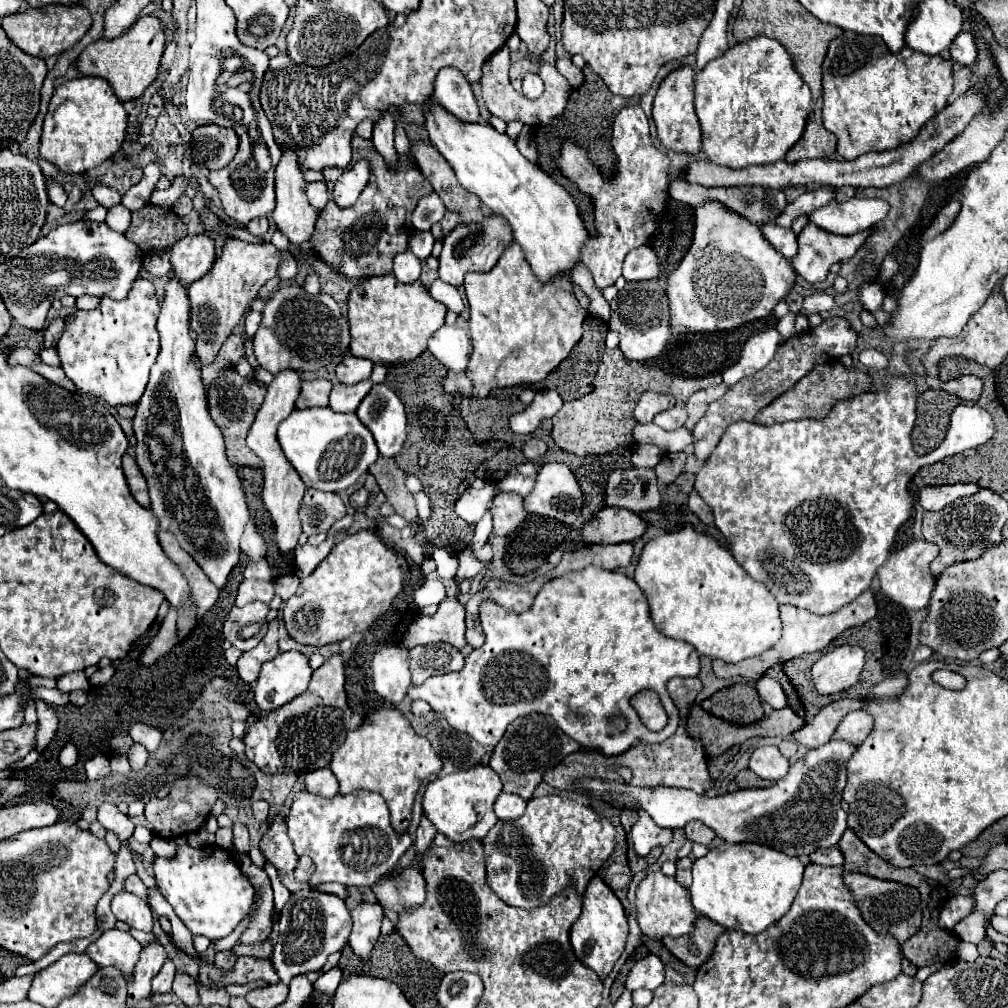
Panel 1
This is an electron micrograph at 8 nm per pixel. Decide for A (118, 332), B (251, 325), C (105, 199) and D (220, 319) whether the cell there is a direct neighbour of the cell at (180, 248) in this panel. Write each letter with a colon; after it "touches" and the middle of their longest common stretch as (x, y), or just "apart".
A: apart
B: apart
C: apart
D: touches (203, 274)

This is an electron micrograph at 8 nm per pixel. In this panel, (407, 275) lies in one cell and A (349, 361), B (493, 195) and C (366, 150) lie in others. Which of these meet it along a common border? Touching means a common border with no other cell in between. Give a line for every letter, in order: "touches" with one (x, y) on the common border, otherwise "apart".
A: apart
B: apart
C: touches (393, 258)

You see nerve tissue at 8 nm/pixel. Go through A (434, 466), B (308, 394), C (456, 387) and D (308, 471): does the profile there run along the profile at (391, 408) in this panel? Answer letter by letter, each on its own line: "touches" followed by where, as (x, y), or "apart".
A: touches (405, 413)
B: apart
C: apart
D: touches (369, 431)

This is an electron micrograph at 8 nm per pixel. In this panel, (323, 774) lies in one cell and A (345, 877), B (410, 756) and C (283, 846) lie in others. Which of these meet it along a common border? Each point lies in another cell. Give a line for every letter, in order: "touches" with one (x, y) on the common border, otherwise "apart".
A: touches (320, 795)
B: touches (335, 778)
C: apart

